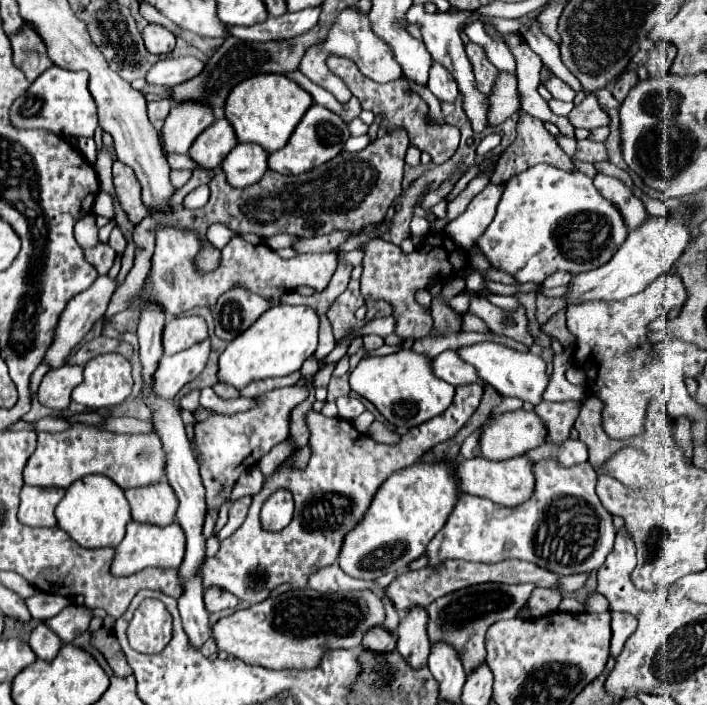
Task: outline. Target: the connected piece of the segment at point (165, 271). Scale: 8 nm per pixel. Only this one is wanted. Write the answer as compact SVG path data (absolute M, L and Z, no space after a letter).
M161 229L157 233L157 247L151 259L149 283L139 289L139 293L135 295L135 303L131 303L131 309L141 311L147 301L153 301L169 317L177 317L193 307L213 307L219 295L223 295L237 283L245 283L245 287L249 287L253 293L269 299L271 305L279 305L285 293L301 285L323 291L337 267L335 253L297 255L293 259L281 259L267 245L253 245L241 237L233 237L221 251L221 265L215 271L201 275L197 273L194 262L200 249L201 240L195 233L179 229Z

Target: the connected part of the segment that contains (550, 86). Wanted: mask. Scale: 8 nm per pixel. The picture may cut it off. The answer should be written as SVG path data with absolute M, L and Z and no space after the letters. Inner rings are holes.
M553 73L543 81L543 85L553 95L553 99L561 99L561 101L573 101L575 99L575 91Z

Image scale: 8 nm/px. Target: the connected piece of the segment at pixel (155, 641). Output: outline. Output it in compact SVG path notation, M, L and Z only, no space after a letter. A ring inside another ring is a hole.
M145 599L135 611L129 629L129 645L139 653L159 653L171 641L171 615L159 599Z

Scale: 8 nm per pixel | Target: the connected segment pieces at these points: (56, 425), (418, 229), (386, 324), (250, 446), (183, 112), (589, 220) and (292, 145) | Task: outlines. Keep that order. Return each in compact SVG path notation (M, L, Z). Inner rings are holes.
M45 417L45 419L41 419L41 421L35 421L33 427L35 427L37 433L41 433L41 431L43 431L43 433L61 433L61 431L71 429L71 423L67 423L67 421L63 421L63 419Z
M414 216L410 223L410 231L413 236L425 236L430 229L430 223L422 218Z
M391 315L388 317L381 317L368 322L362 328L356 330L360 335L376 334L385 337L394 332L395 318Z
M283 387L269 391L257 397L257 405L251 411L237 413L231 417L213 415L207 421L195 425L195 441L203 455L199 465L203 485L207 489L207 507L221 507L223 501L229 499L229 493L243 471L253 467L263 455L267 455L275 445L287 439L289 435L289 413L295 405L307 399L305 387Z
M179 103L171 109L161 131L161 149L171 153L187 153L197 135L215 121L209 107L201 103Z
M541 163L505 183L497 215L477 245L495 269L511 273L519 283L541 285L547 275L559 269L579 275L601 267L623 245L623 239L627 239L623 215L599 195L591 177ZM561 193L563 201L559 201Z
M313 103L307 109L307 113L303 115L303 119L299 121L299 125L295 127L287 145L269 155L269 169L277 171L281 175L297 175L297 173L311 171L327 161L331 161L331 157L337 157L343 151L343 145L347 139L349 139L347 123L341 121L341 117L337 117L329 109L325 109L323 105ZM325 135L329 135L329 139Z

